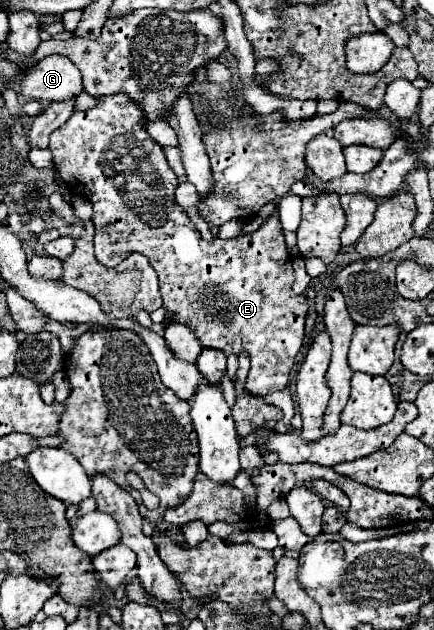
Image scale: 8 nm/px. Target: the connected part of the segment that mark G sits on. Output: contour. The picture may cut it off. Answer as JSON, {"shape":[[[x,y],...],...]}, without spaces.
{"shape":[[[63,55],[45,57],[27,69],[21,79],[21,91],[27,99],[39,101],[65,101],[77,99],[85,87],[81,71]]]}

